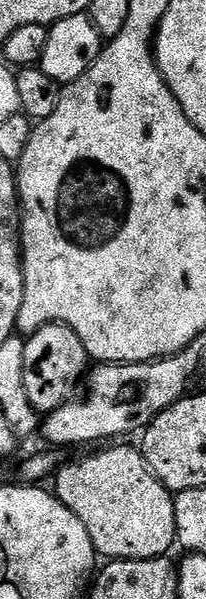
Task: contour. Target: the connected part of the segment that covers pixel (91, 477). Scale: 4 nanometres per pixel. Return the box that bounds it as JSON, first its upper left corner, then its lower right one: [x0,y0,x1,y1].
[53,443,177,561]

